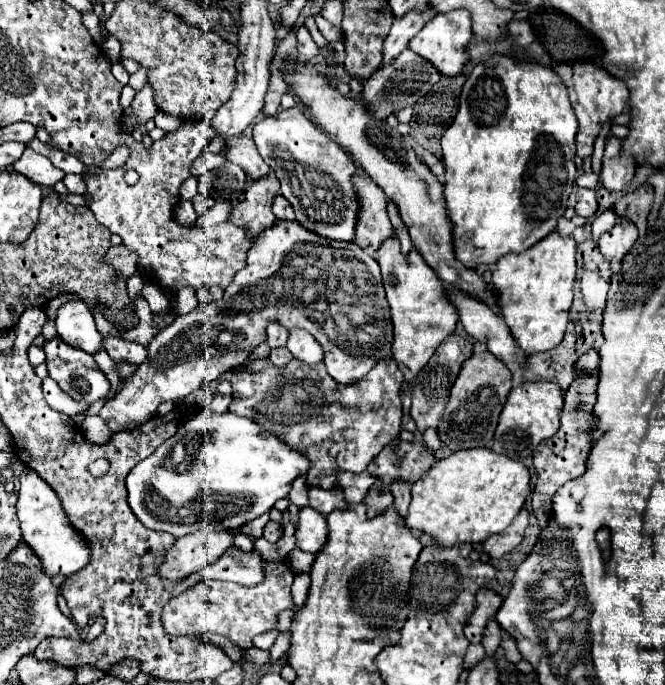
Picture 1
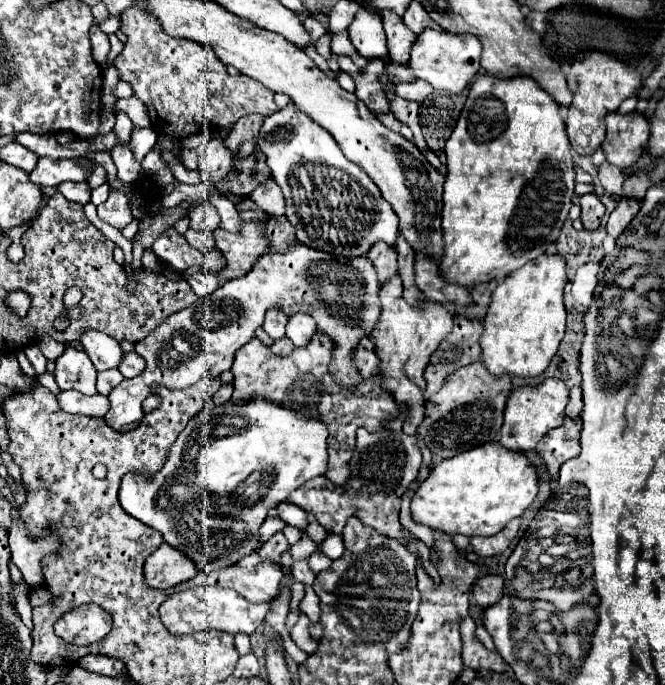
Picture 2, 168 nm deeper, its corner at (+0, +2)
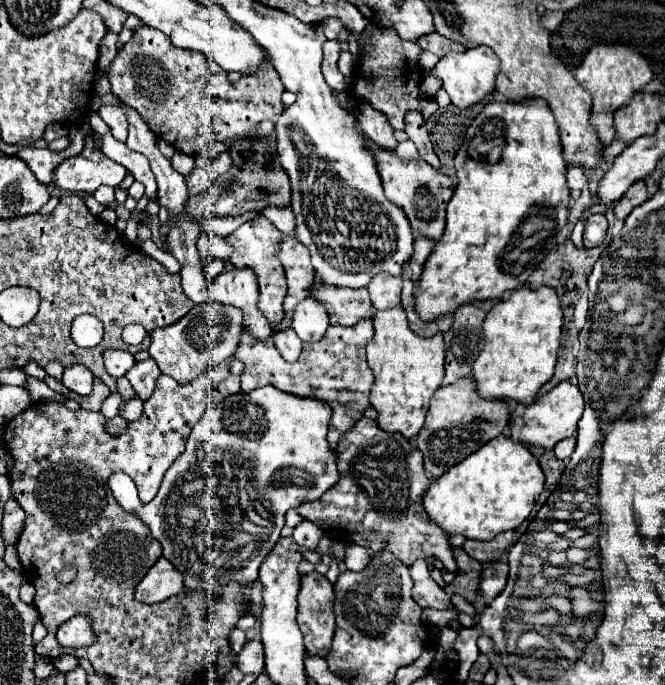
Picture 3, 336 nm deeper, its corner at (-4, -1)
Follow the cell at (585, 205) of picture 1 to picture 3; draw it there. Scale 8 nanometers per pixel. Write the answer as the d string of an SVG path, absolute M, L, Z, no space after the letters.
M593 213L585 219L585 231L583 231L583 243L585 247L597 247L603 243L607 233L607 219L603 213Z

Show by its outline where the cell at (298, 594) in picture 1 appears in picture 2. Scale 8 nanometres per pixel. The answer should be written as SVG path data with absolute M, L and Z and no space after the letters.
M305 614L299 616L299 622L291 628L291 638L293 642L305 652L305 654L313 654L317 650L317 642L309 636L309 618Z

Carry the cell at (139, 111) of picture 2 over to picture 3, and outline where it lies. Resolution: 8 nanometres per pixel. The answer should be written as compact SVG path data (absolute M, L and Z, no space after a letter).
M101 105L99 109L101 119L111 127L113 137L121 143L127 139L127 127L129 127L129 115L125 105Z

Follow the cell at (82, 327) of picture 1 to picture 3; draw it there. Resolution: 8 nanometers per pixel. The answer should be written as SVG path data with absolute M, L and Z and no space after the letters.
M107 349L107 351L103 351L103 359L105 359L105 369L107 369L107 373L111 377L125 375L135 363L135 359L133 359L133 355L129 351Z

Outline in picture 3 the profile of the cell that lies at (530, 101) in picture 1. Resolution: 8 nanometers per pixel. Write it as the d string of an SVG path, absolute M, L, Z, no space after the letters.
M539 97L533 99L523 99L519 103L515 101L489 101L485 103L485 107L481 109L481 113L473 119L473 123L469 125L463 145L461 149L455 153L455 171L457 171L457 187L455 193L447 205L447 227L443 237L435 243L435 249L431 253L431 257L425 263L419 287L415 287L415 297L417 297L417 313L423 321L433 321L439 315L445 313L453 313L459 305L465 303L473 303L473 301L483 301L483 299L499 299L505 291L513 291L517 287L521 287L529 275L539 267L539 263L545 259L545 255L557 247L557 233L567 225L567 215L569 215L569 201L571 201L571 193L567 187L567 165L563 159L563 151L561 151L561 139L559 139L559 131L557 131L557 123L555 117L551 115L551 109L547 107L547 103Z

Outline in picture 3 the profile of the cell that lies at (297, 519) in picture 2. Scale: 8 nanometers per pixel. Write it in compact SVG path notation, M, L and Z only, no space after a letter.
M303 519L303 521L293 529L293 539L295 539L299 545L305 545L307 549L313 549L313 551L315 551L315 547L317 547L321 535L323 535L323 531L321 531L315 523L311 523L311 521L307 521L307 519Z

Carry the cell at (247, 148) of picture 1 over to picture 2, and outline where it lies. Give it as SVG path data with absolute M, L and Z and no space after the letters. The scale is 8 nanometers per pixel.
M269 180L267 184L261 184L259 188L255 188L255 192L251 194L251 200L271 216L283 216L285 214L283 192L273 180Z

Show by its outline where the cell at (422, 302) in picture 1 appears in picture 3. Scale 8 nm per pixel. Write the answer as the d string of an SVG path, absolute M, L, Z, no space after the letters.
M403 305L377 311L373 325L375 335L367 345L367 363L375 375L375 383L371 387L371 405L379 413L377 423L383 431L399 431L411 439L423 427L429 399L443 381L443 333L437 333L431 339L415 335L409 327Z

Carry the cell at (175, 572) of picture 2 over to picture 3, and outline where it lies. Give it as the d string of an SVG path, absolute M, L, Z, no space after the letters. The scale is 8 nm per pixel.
M159 557L135 587L135 599L153 605L169 599L171 595L177 595L179 591L183 591L183 587L185 585L183 577L179 577L179 571L175 571L175 567L165 557Z

